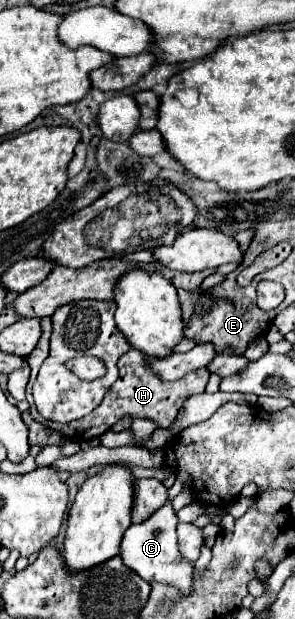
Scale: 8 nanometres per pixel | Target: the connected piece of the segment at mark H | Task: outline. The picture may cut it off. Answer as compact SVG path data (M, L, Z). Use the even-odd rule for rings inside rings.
M45 317L41 319L41 327L43 327L43 335L41 335L41 341L37 345L37 349L30 353L26 357L26 361L30 366L30 377L26 387L26 400L30 405L29 412L31 416L45 426L55 429L55 431L61 431L61 435L65 439L71 439L71 441L91 441L95 437L101 437L103 433L107 433L119 419L123 417L131 417L131 419L149 419L153 423L157 423L159 429L165 429L171 425L171 421L175 419L177 411L179 411L179 405L183 405L185 397L193 395L193 393L203 393L205 391L205 385L207 385L207 369L195 369L191 373L187 373L185 377L181 377L179 381L161 381L159 377L155 377L155 373L151 373L151 369L147 369L145 365L145 355L137 349L129 349L121 359L118 360L119 368L119 383L113 384L109 391L107 391L103 401L99 405L99 409L95 409L95 413L89 413L87 417L79 419L79 421L73 421L73 423L61 423L47 421L41 417L38 413L33 395L32 387L37 377L41 363L43 359L49 355L49 337L51 337L51 319Z

